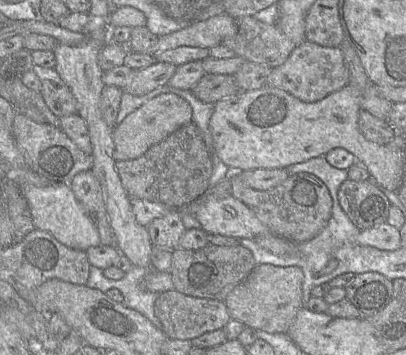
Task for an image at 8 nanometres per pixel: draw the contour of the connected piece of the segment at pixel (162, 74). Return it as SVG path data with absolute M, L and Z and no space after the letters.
M159 62L147 68L134 70L134 78L123 88L123 91L134 96L145 95L168 84L176 68L174 64Z

